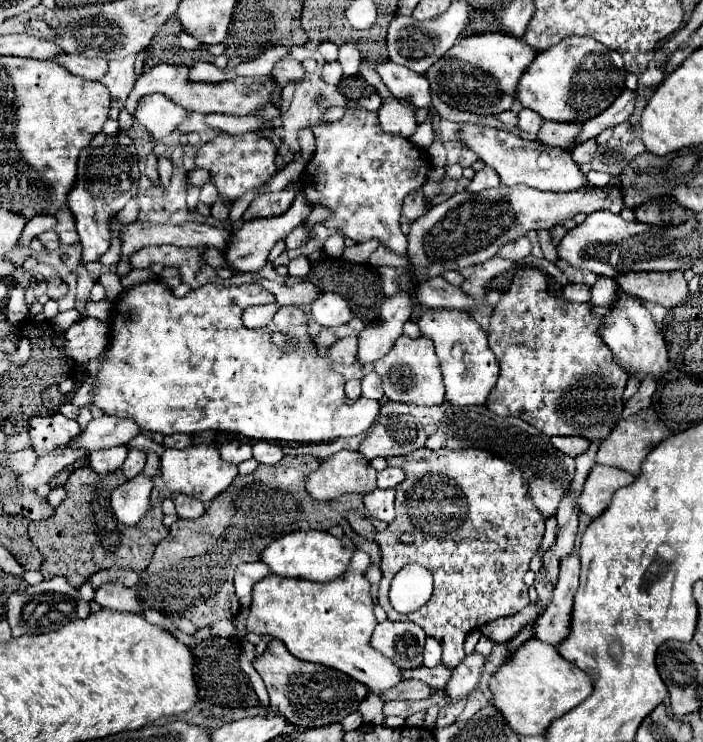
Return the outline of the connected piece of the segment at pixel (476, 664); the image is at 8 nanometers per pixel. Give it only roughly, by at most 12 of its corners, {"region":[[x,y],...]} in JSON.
{"region":[[464,657],[448,681],[446,695],[460,701],[476,689],[486,659]]}

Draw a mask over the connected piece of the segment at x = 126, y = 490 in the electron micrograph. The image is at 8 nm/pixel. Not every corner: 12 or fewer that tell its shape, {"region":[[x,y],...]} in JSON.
{"region":[[142,473],[116,487],[110,505],[124,525],[148,511],[152,479]]}

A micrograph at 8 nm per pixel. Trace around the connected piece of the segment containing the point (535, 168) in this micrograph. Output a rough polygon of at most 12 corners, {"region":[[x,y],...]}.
{"region":[[482,125],[460,139],[502,183],[580,189],[584,173],[564,149]]}

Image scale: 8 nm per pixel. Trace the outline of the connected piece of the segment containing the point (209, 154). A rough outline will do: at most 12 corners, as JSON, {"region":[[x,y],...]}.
{"region":[[260,133],[218,135],[196,167],[230,201],[276,175]]}

